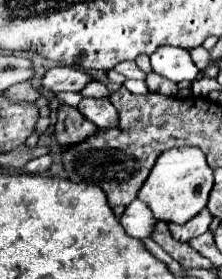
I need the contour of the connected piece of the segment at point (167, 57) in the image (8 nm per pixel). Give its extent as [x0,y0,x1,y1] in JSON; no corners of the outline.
[151,47,199,83]

